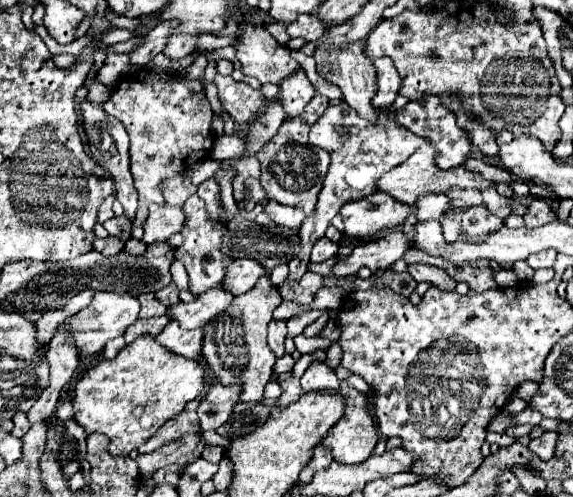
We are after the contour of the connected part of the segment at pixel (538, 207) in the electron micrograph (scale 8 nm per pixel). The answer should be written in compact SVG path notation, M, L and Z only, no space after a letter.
M535 197L529 203L527 213L523 215L523 219L525 219L525 223L529 227L541 227L541 225L545 225L549 221L555 221L555 213L551 211L551 207L541 197Z

